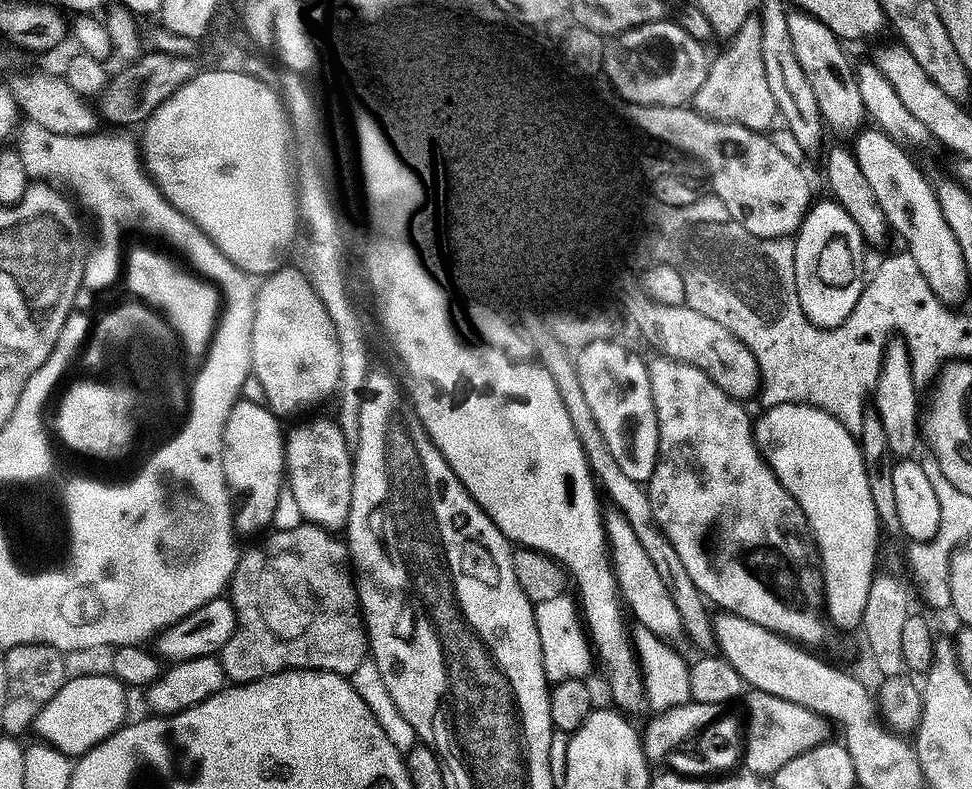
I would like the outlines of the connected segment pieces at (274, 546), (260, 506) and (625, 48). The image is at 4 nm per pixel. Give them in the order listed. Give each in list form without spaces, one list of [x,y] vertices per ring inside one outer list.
[[[300,522],[297,528],[288,528],[285,532],[273,531],[265,544],[246,551],[240,557],[240,563],[236,565],[236,572],[232,575],[230,585],[230,597],[232,604],[236,607],[236,633],[229,638],[218,652],[220,665],[226,670],[229,681],[233,685],[249,684],[258,682],[262,678],[270,678],[274,674],[283,672],[329,672],[339,676],[351,677],[362,662],[370,658],[370,645],[368,643],[368,626],[364,623],[364,612],[360,609],[360,591],[356,588],[354,569],[350,563],[348,545],[343,539],[337,538],[333,533],[319,528],[316,524]]]
[[[247,398],[241,399],[230,410],[230,416],[226,418],[226,426],[224,427],[224,437],[222,438],[222,446],[224,449],[220,451],[220,457],[222,458],[222,466],[224,467],[224,477],[228,483],[228,491],[238,501],[234,508],[234,519],[236,522],[236,531],[241,537],[244,536],[256,536],[263,528],[271,529],[273,527],[272,519],[276,516],[276,511],[280,508],[280,491],[283,493],[286,488],[286,465],[284,463],[284,442],[286,439],[286,428],[283,428],[281,417],[273,414],[272,409],[265,406],[263,403],[257,402],[255,404],[252,400]]]
[[[672,23],[651,24],[628,32],[617,39],[615,52],[613,49],[607,57],[607,73],[613,74],[615,91],[629,104],[682,108],[691,105],[691,100],[705,91],[710,67],[705,45],[691,37],[679,23]]]

